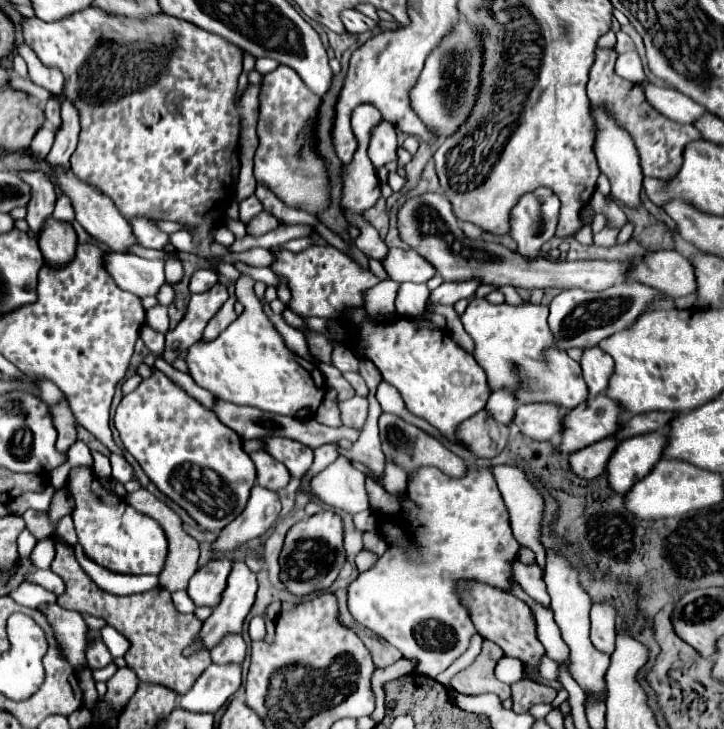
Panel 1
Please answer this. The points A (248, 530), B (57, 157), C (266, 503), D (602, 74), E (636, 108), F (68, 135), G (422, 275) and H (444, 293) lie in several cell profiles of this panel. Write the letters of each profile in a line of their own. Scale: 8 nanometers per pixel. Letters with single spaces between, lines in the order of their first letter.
A C
B F
D E
G
H

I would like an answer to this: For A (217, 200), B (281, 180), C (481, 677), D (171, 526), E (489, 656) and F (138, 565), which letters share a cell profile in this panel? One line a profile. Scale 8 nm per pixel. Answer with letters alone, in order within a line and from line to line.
A
B
C E
D
F

